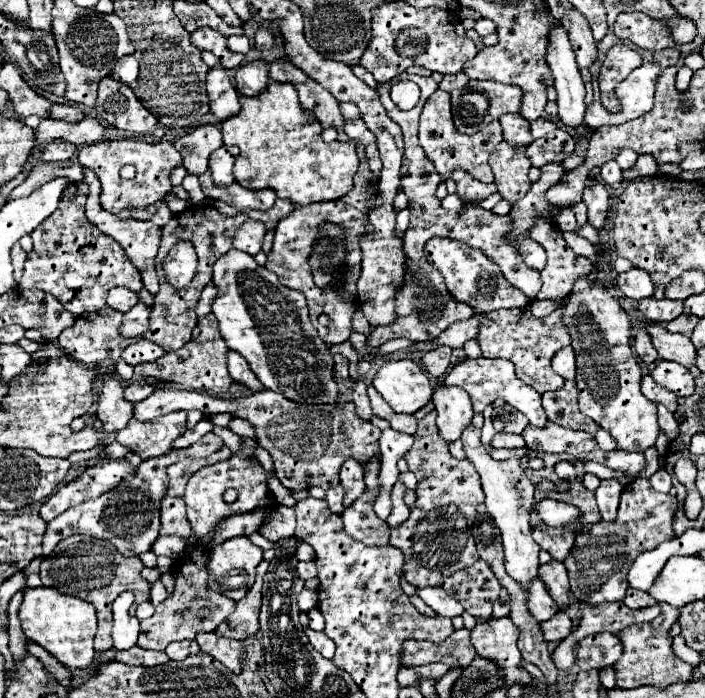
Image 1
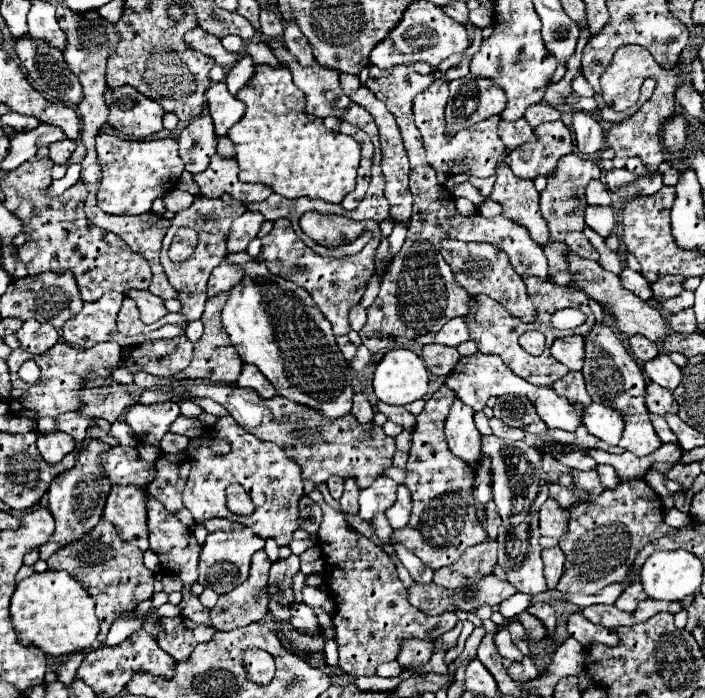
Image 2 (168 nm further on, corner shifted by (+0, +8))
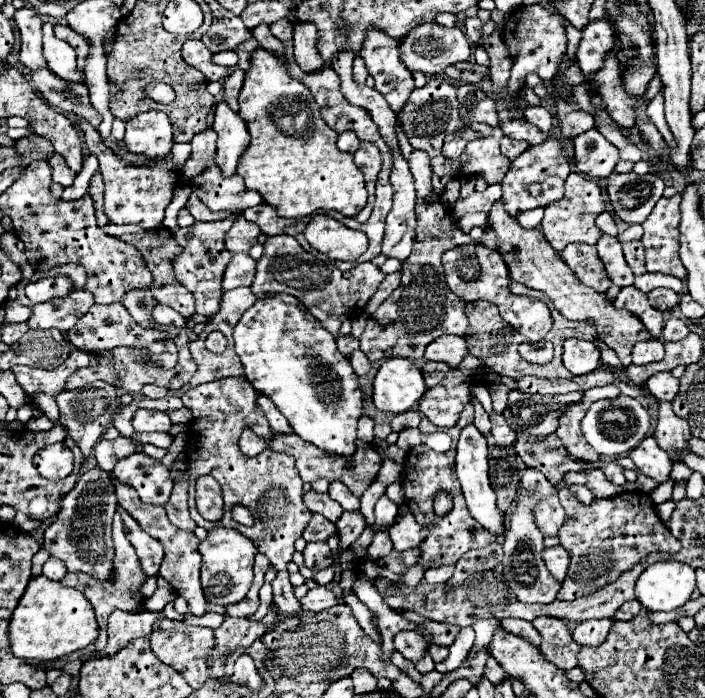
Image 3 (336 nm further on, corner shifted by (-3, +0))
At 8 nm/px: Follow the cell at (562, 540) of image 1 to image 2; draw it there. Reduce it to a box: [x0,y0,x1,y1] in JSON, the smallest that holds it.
[539,498,569,538]

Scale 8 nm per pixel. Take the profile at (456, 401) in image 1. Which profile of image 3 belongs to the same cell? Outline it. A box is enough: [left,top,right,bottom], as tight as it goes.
[456,424,504,536]

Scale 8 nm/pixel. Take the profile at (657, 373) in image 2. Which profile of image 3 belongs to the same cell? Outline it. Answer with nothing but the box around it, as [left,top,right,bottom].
[646,372,678,402]

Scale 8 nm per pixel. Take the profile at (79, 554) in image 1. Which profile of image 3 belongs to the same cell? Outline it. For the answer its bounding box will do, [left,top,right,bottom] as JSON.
[62,512,146,650]

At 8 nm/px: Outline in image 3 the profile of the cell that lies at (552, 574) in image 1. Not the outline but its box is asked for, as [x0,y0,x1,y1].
[542,546,570,582]

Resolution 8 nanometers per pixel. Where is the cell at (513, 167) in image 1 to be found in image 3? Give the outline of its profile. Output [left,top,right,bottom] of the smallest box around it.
[490,200,652,366]

